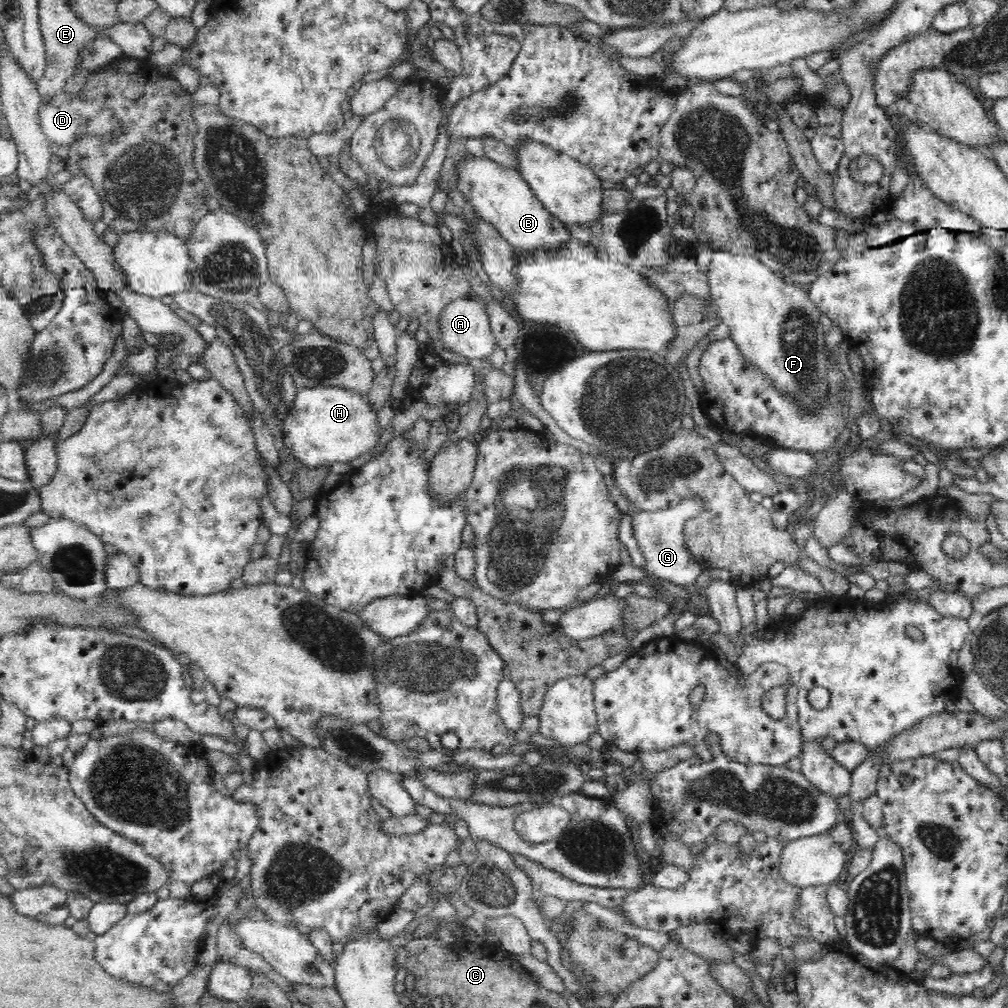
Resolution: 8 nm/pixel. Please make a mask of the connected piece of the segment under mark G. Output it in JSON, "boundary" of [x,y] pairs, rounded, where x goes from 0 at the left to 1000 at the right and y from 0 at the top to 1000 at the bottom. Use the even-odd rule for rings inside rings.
{"boundary":[[[683,494],[673,502],[657,506],[637,506],[627,503],[625,507],[627,530],[633,546],[639,554],[641,565],[648,571],[667,577],[671,580],[682,582],[688,579],[695,565],[695,561],[679,537],[679,522],[684,514],[695,509],[697,499],[693,494]]]}

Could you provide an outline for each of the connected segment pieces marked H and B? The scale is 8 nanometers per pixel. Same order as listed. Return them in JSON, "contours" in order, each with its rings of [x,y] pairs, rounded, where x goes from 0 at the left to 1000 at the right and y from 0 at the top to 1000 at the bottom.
{"contours":[[[[315,383],[298,386],[294,393],[291,409],[285,414],[282,422],[282,443],[290,445],[290,451],[300,456],[306,463],[331,460],[331,458],[347,458],[357,452],[369,450],[371,444],[377,440],[377,423],[375,423],[375,409],[368,401],[365,393],[355,390],[341,383]]],[[[464,153],[454,167],[453,186],[473,214],[489,222],[516,251],[554,248],[567,238],[567,229],[563,222],[542,207],[516,170]]]]}

